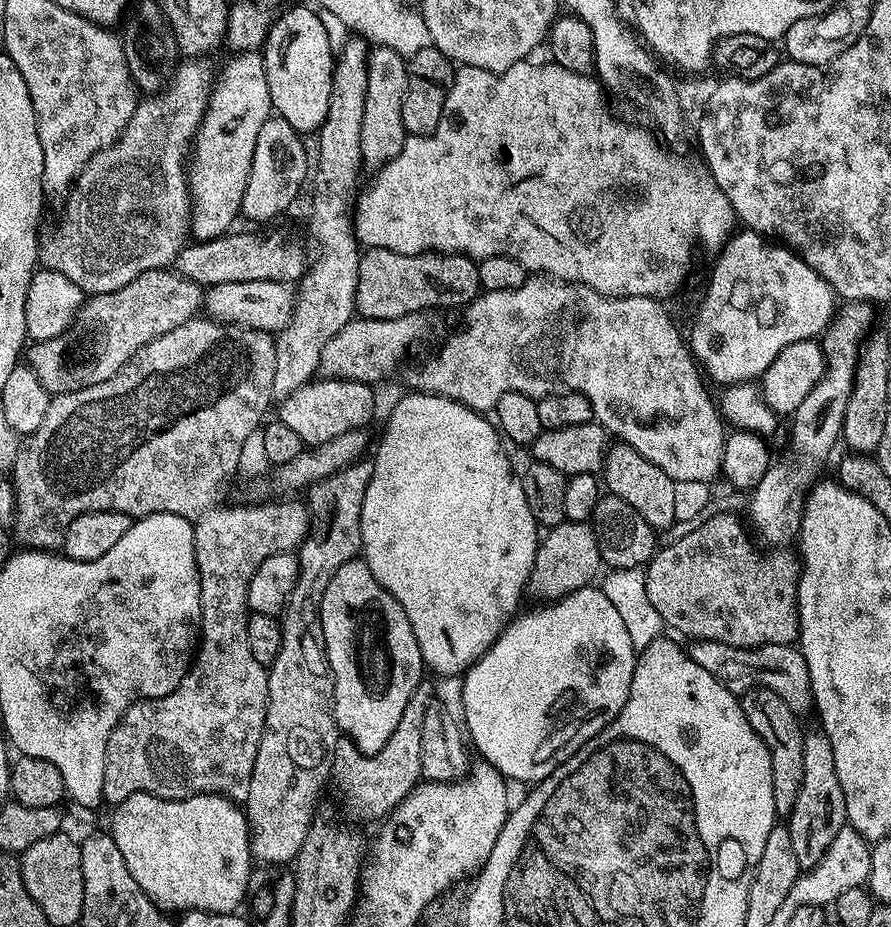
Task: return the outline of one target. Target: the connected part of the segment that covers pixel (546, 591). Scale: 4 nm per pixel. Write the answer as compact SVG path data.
M569 520L558 526L547 529L539 537L536 546L536 557L532 573L528 579L527 591L541 596L541 601L551 602L577 592L580 588L589 587L592 580L601 575L602 563L599 554L599 542L591 523L579 524Z

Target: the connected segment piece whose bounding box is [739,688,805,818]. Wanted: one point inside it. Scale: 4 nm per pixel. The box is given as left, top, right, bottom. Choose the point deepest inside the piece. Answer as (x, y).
(779, 727)

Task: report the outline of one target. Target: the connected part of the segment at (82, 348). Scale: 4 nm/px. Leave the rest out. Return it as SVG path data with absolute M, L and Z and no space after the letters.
M151 268L138 274L134 282L126 282L126 286L110 294L89 295L84 305L80 307L80 313L76 315L76 321L72 327L58 338L35 341L27 349L26 363L34 370L34 374L50 394L77 392L86 386L106 382L106 378L113 376L128 359L138 354L142 346L154 342L154 338L193 319L201 311L203 302L204 292L201 285L195 284L193 280L187 280L184 276L179 276L175 270Z

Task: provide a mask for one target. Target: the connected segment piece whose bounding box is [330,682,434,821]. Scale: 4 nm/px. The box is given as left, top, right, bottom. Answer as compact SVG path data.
M428 682L418 685L402 714L402 722L398 722L398 730L394 730L394 734L390 734L390 742L386 742L386 746L374 754L367 756L360 752L356 743L347 738L341 738L336 743L330 780L333 785L336 783L337 790L341 792L340 800L345 804L344 812L349 816L349 821L387 817L421 783L422 718L426 714L426 706L433 700Z

